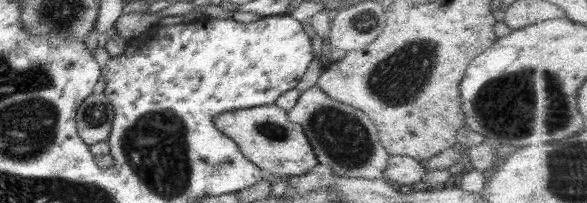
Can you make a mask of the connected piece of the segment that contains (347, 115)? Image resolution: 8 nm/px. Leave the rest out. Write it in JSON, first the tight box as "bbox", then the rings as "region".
{"bbox":[286,85,390,177],"region":[[[316,85],[302,91],[296,104],[286,112],[287,121],[301,126],[317,163],[327,165],[339,177],[383,177],[390,156],[379,142],[376,127],[360,109],[326,96]]]}

